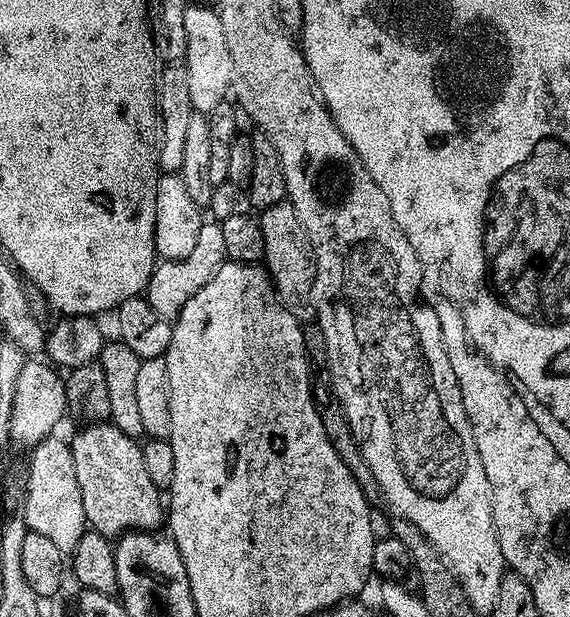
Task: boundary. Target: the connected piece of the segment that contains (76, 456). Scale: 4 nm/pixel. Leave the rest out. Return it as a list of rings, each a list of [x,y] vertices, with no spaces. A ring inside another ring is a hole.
[[[110,422],[90,424],[81,427],[76,437],[71,437],[72,462],[74,474],[78,478],[78,490],[82,492],[82,510],[87,527],[93,532],[100,532],[109,538],[119,537],[129,530],[156,530],[161,527],[166,516],[162,503],[162,492],[150,482],[146,466],[142,462],[140,444],[133,437],[122,434]]]

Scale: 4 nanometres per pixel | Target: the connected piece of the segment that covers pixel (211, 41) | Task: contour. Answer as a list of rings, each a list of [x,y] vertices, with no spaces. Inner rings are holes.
[[[189,3],[186,10],[186,54],[183,58],[188,75],[188,89],[193,112],[212,112],[218,102],[228,100],[232,90],[232,63],[230,46],[226,46],[226,33],[222,31],[222,18],[215,7]]]

